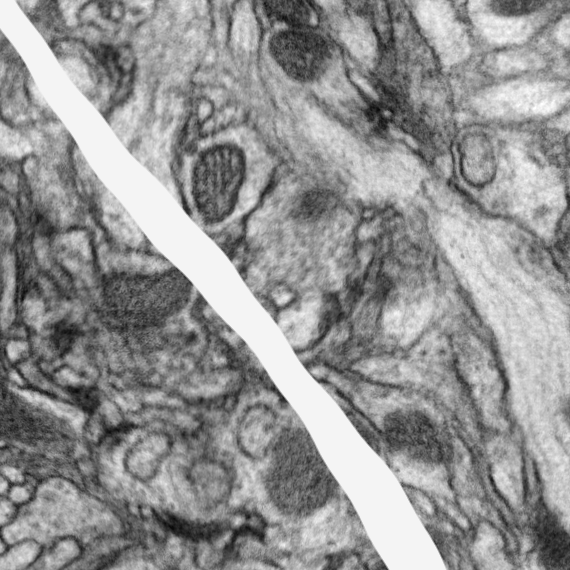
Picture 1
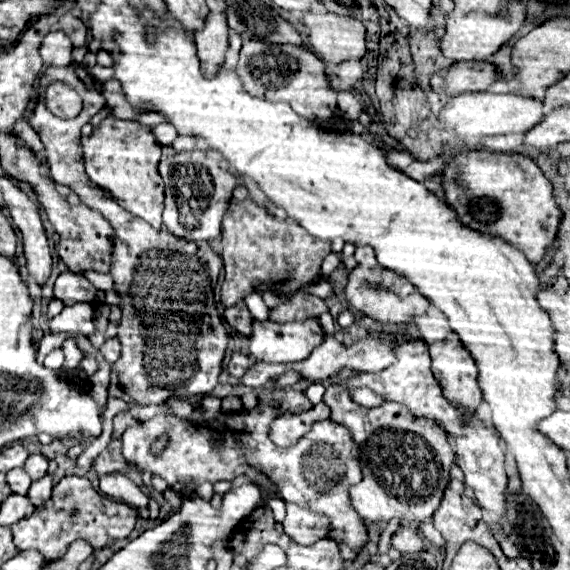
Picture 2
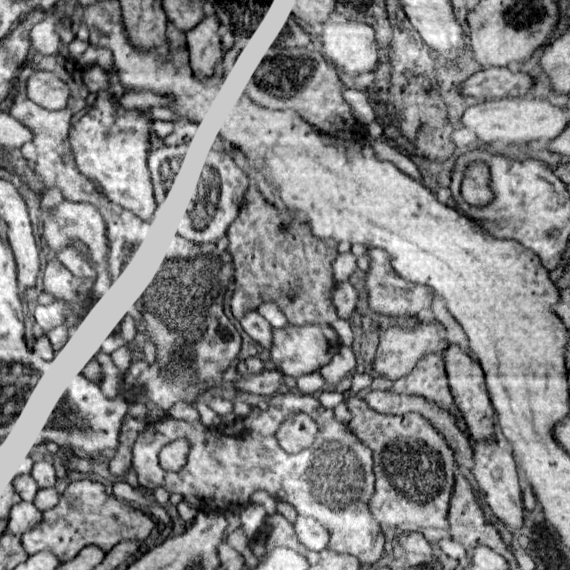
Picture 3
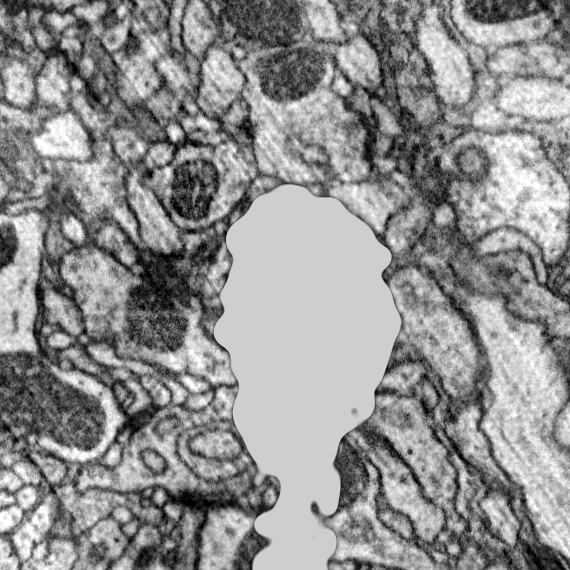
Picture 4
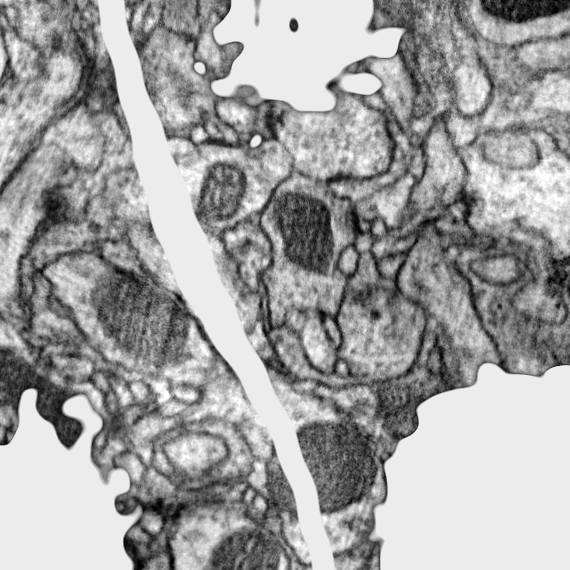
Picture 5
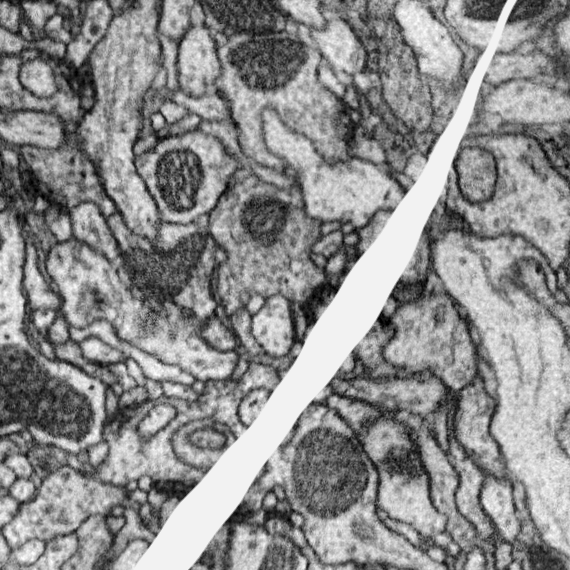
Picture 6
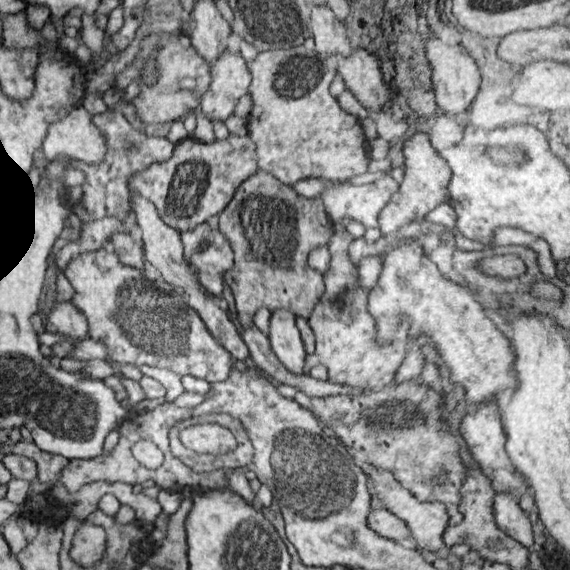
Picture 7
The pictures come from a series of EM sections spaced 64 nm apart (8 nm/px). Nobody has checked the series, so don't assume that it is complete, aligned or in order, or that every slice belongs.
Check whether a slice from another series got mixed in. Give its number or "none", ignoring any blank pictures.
none

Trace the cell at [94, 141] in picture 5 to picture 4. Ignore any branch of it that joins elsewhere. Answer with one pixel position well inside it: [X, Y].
[64, 137]

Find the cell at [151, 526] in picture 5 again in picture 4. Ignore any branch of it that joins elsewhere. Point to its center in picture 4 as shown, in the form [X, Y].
[173, 509]

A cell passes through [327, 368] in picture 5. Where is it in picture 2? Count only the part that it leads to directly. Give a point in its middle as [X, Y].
[276, 343]

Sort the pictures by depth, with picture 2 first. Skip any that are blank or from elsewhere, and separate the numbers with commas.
2, 3, 1, 6, 4, 7, 5

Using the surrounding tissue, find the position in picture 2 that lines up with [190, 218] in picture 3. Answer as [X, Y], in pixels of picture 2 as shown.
[182, 213]

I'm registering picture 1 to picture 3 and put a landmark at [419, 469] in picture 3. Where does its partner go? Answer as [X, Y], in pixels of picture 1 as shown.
[423, 437]

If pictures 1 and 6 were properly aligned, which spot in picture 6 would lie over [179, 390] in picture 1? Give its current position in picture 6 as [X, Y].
[191, 369]

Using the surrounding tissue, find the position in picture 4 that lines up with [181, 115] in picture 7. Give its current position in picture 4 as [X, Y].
[178, 118]

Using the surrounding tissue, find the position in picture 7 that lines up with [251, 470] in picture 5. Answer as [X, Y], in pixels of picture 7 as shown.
[257, 461]

